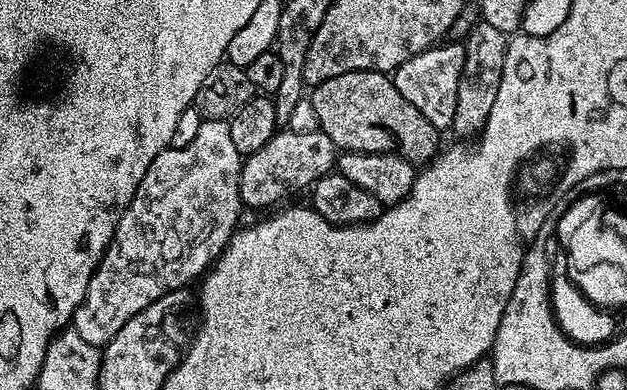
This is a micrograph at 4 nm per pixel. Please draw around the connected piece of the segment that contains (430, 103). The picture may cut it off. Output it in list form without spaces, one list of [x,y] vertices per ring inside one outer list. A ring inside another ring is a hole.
[[[442,41],[413,55],[392,73],[396,89],[400,89],[404,101],[412,101],[434,127],[450,129],[456,113],[456,89],[460,89],[460,73],[464,69],[465,46],[458,41]]]

